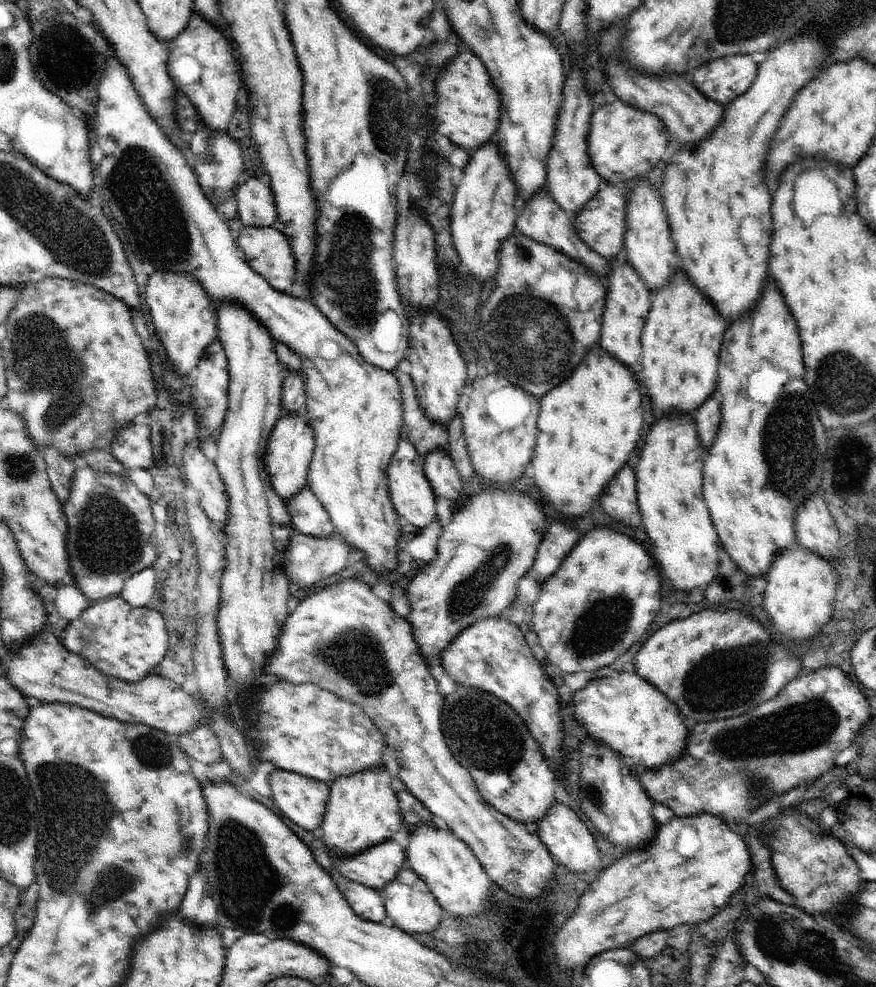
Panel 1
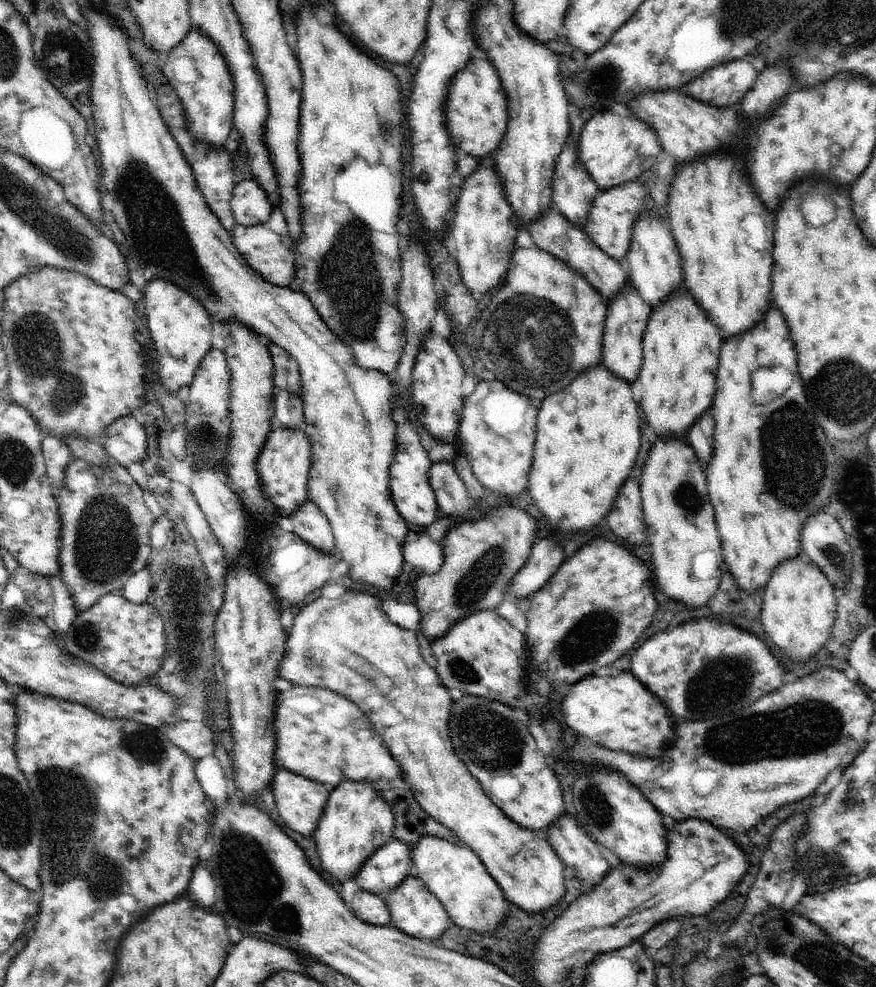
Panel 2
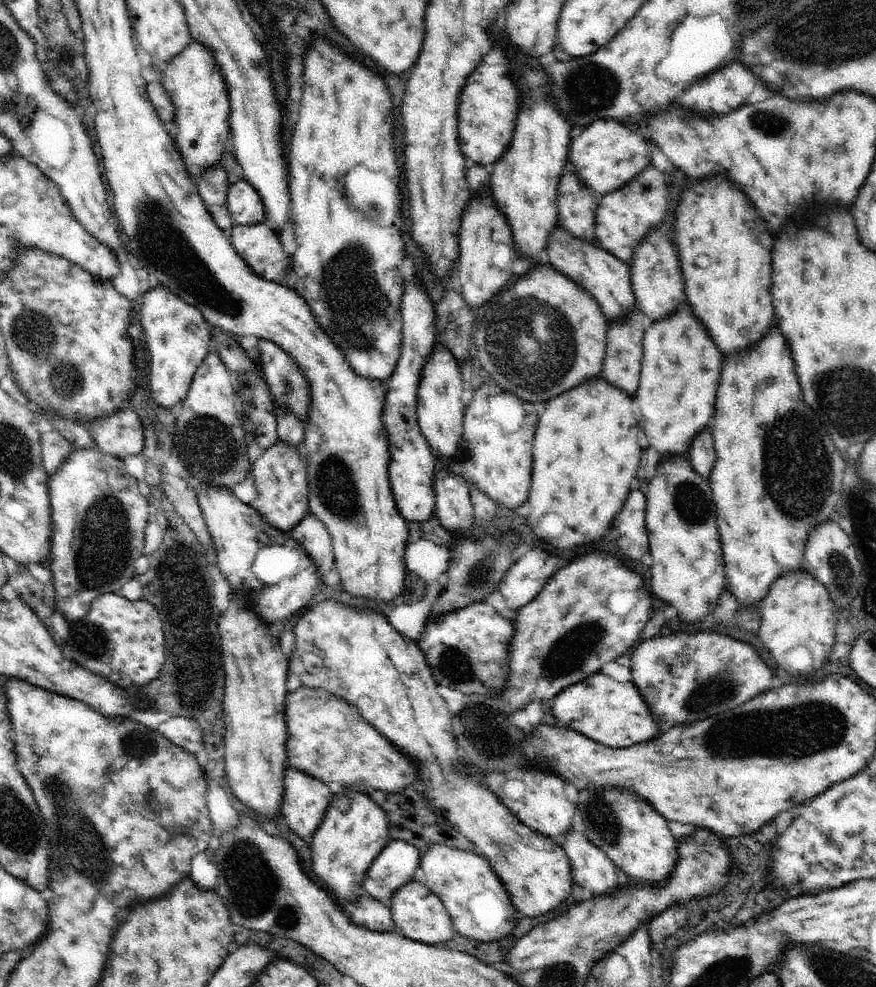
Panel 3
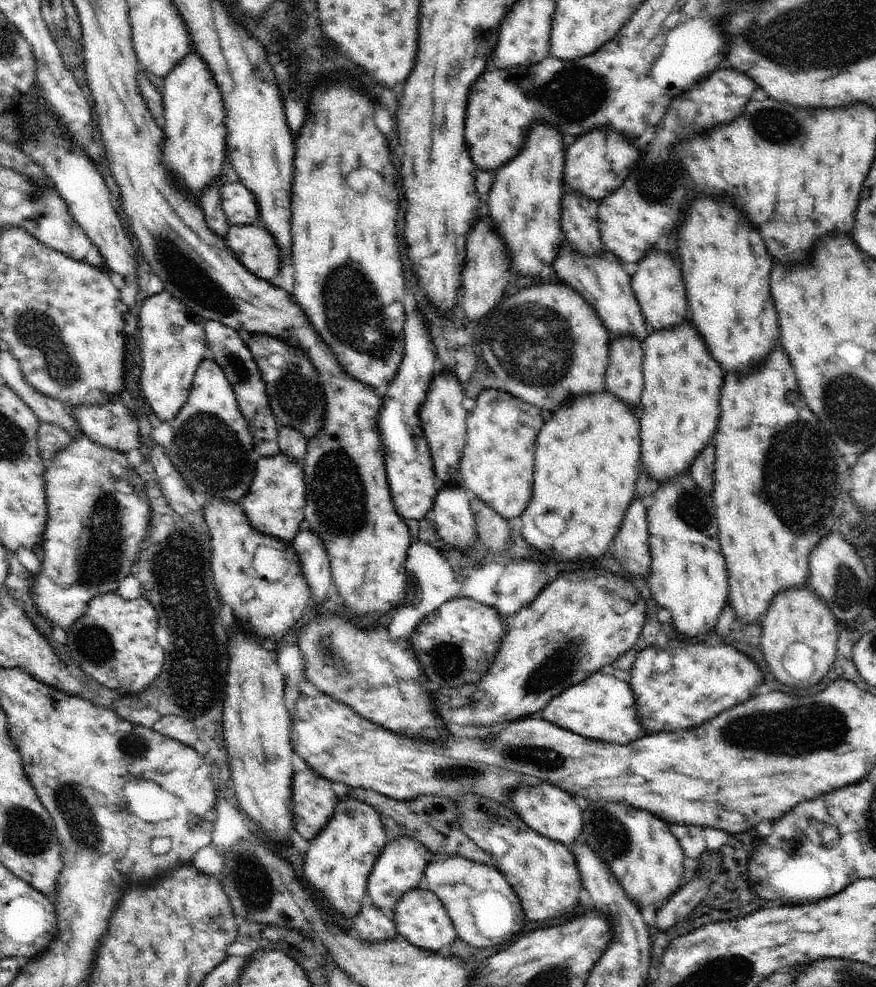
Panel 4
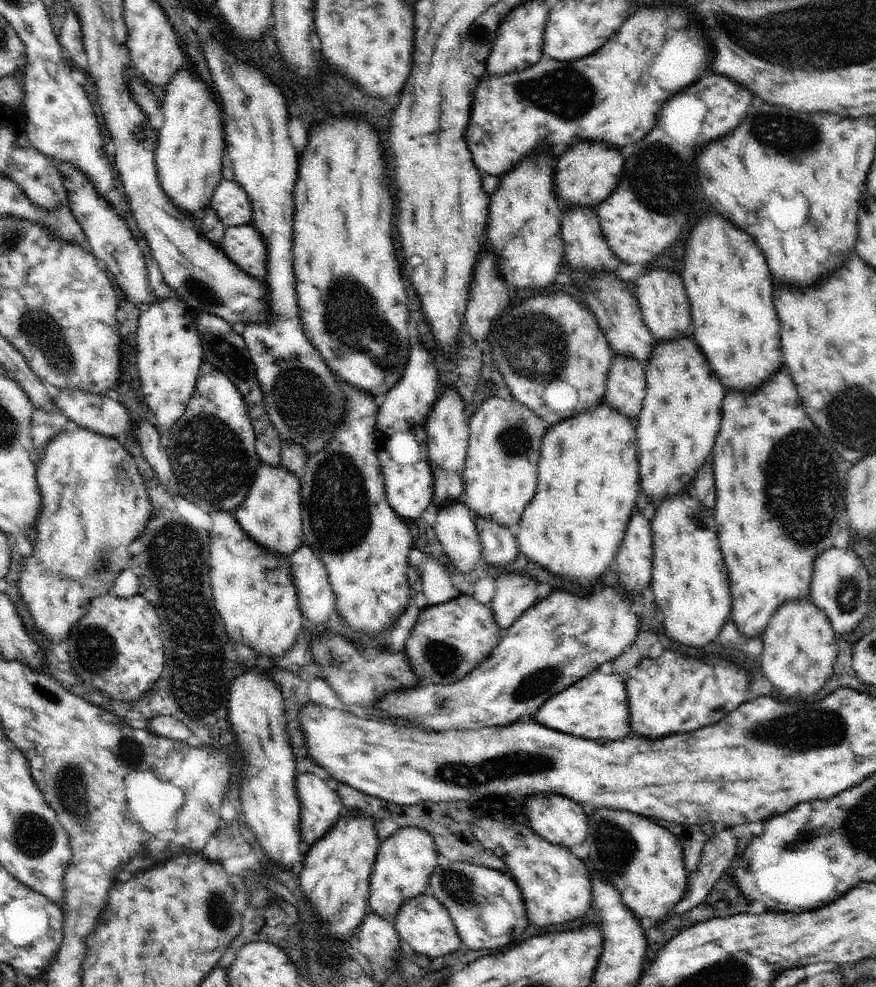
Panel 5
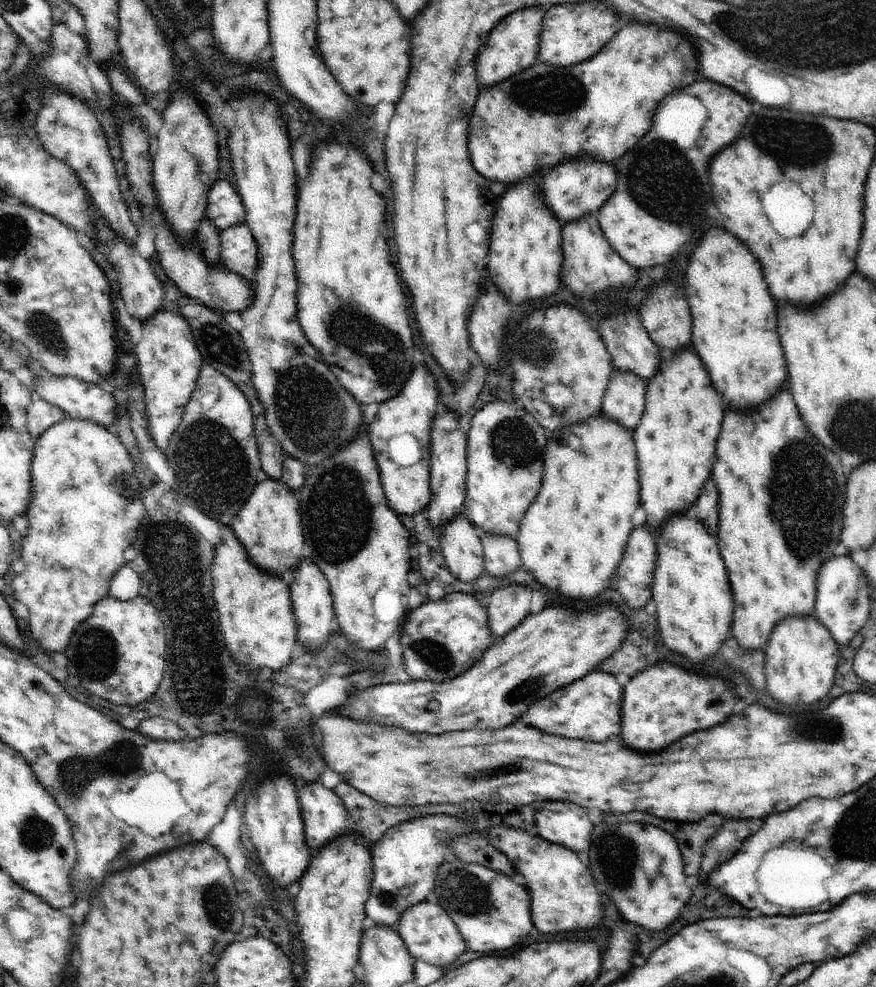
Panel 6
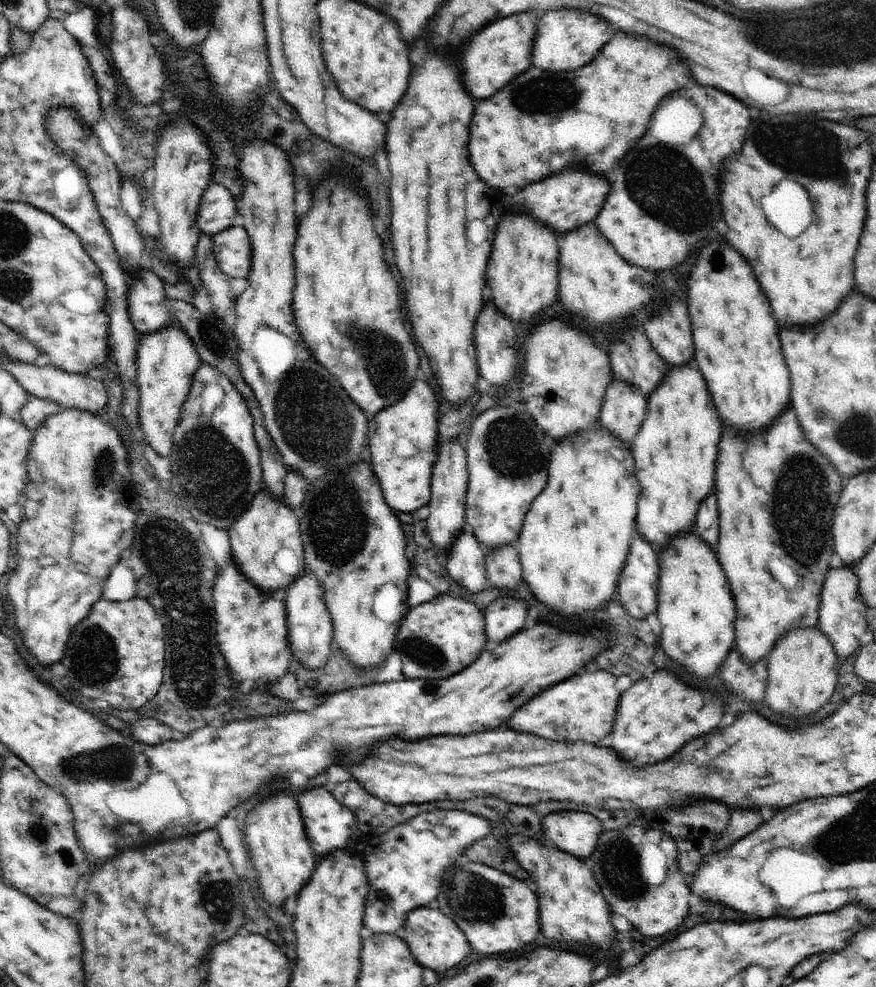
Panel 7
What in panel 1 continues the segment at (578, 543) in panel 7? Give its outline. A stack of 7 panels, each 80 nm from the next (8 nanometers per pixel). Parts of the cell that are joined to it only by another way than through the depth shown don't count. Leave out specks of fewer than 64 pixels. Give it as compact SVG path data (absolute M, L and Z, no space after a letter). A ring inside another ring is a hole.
M600 346L586 354L580 368L564 384L540 400L538 446L526 473L532 472L534 484L550 506L568 518L582 516L594 506L608 480L626 464L640 440L644 426L640 400L634 372Z

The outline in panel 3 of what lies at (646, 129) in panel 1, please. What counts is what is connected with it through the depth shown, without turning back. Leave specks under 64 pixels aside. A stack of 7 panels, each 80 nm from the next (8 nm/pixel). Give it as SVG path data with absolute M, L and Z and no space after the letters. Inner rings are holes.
M604 119L592 122L577 138L571 140L569 160L578 178L600 196L614 192L628 184L652 162L648 140L640 132L640 124L620 124L618 120Z

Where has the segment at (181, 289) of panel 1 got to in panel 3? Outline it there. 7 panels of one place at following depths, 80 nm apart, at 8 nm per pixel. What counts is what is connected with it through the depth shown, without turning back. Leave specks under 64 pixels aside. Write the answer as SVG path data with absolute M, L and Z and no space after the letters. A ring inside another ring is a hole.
M160 284L143 296L139 313L142 316L144 338L151 356L149 388L160 405L171 409L176 402L185 400L194 373L211 351L212 326L203 312Z

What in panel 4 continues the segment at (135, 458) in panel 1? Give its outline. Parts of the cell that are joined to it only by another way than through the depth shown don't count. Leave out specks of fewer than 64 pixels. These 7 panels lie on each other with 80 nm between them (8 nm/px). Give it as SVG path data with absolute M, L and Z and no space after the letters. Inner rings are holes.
M112 401L106 405L82 405L72 407L72 410L68 411L72 417L77 420L82 434L89 436L90 440L93 440L95 443L124 454L126 454L128 450L140 448L140 439L142 438L140 437L138 420L124 404Z

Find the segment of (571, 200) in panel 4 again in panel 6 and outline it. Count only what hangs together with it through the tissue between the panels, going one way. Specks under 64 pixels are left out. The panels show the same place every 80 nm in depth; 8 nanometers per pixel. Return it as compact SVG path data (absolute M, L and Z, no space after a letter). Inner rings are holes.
M596 213L564 223L561 228L561 239L564 257L561 274L566 280L566 286L570 286L574 294L586 296L590 300L594 294L606 292L607 295L610 290L623 286L630 288L636 282L636 270L638 269L622 260L622 257L612 248L598 224Z

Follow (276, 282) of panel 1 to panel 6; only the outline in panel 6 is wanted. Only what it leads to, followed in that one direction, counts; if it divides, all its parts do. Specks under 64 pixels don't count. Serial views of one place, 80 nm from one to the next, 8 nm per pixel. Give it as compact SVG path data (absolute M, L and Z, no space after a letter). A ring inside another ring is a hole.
M246 224L234 225L220 231L220 238L222 266L252 282L258 268L259 250L250 227Z

